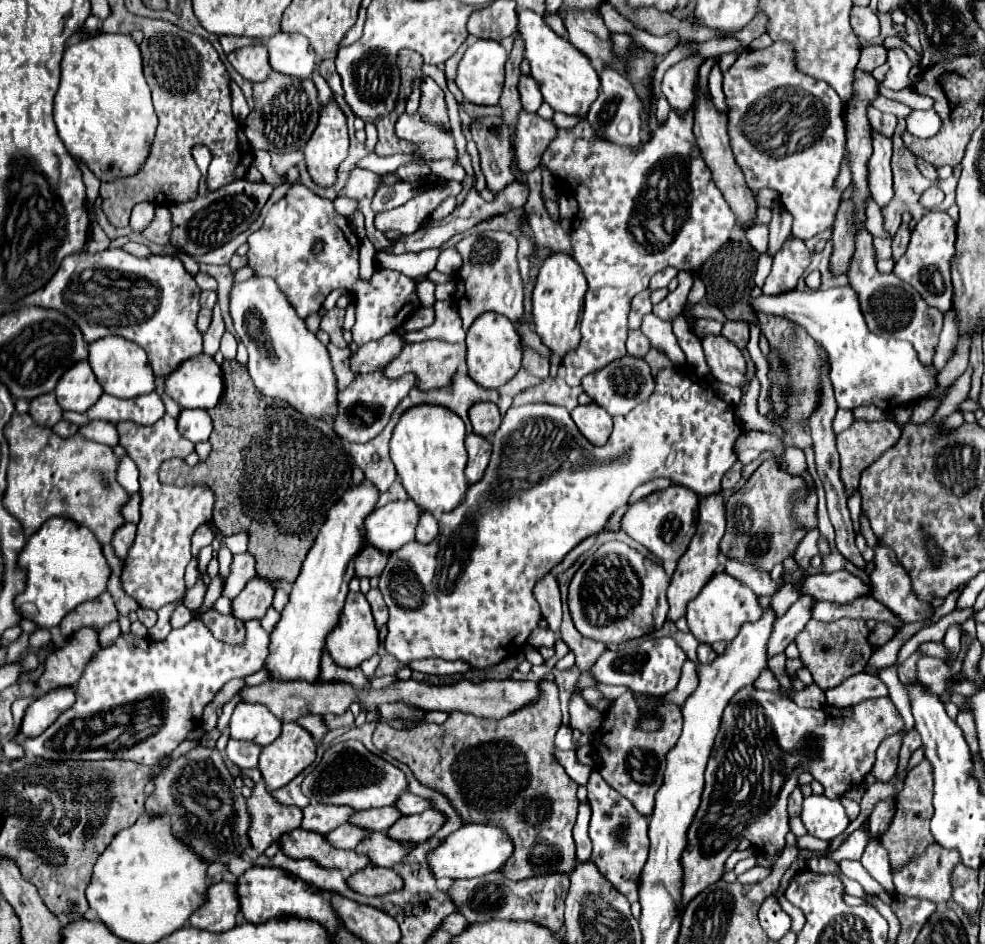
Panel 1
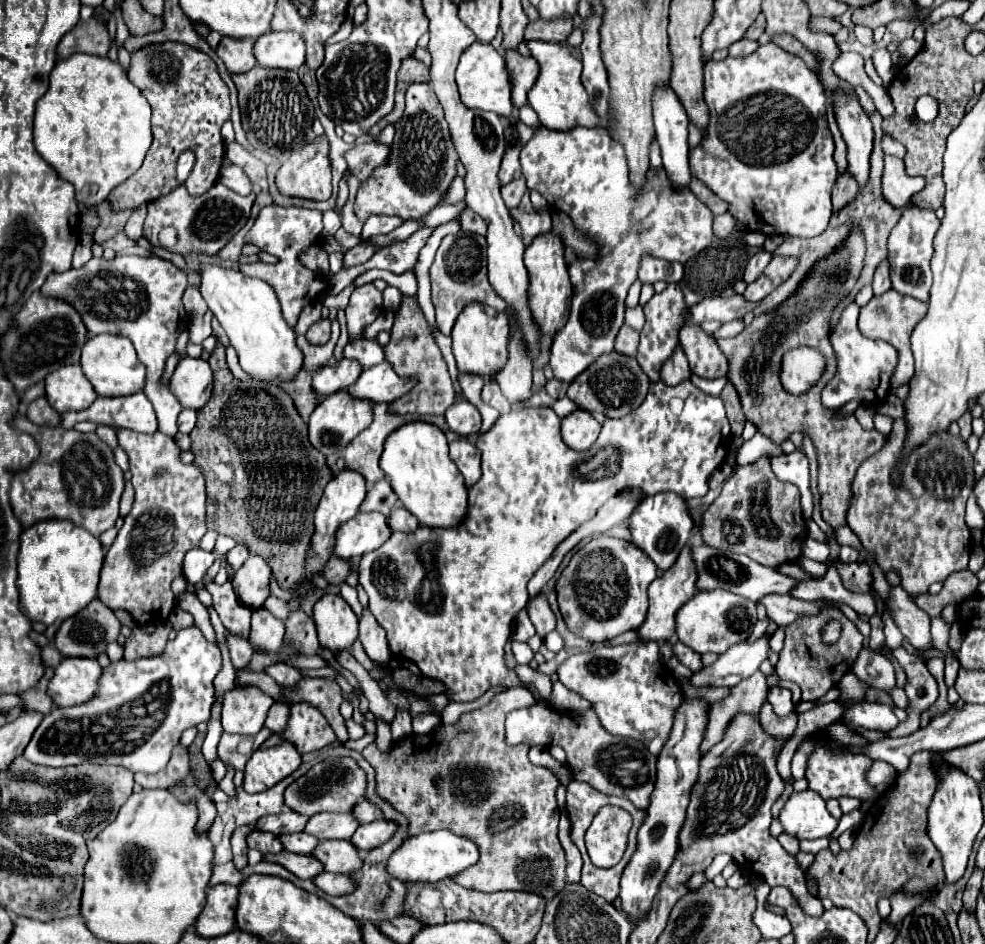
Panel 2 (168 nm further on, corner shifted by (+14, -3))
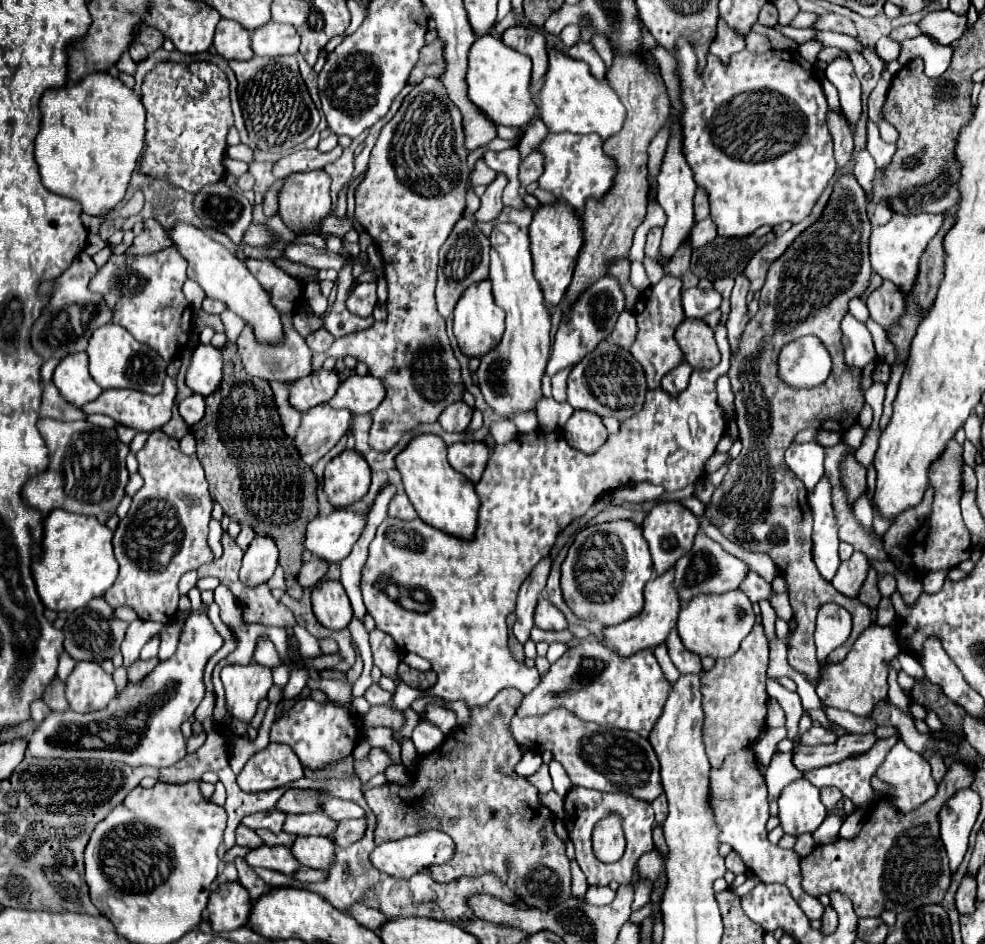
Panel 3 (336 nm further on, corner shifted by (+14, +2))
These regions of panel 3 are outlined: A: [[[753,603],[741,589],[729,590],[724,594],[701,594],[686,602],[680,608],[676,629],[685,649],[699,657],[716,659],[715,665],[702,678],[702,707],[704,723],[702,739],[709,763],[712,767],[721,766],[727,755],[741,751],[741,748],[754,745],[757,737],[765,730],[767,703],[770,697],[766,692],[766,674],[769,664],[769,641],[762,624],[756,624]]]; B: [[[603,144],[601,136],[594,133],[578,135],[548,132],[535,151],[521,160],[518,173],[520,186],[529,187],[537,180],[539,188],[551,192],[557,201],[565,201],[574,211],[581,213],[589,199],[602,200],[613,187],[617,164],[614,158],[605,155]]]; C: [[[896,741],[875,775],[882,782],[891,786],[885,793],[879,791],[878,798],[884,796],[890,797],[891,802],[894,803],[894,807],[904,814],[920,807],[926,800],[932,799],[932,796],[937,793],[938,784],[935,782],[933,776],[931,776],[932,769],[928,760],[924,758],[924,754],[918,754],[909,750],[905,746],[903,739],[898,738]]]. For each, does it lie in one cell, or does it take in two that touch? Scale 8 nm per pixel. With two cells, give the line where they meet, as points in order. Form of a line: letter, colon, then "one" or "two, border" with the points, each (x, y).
A: two, border (756, 624), (731, 655), (716, 659)
B: two, border (535, 150), (542, 155), (543, 159), (543, 170), (538, 180)
C: one

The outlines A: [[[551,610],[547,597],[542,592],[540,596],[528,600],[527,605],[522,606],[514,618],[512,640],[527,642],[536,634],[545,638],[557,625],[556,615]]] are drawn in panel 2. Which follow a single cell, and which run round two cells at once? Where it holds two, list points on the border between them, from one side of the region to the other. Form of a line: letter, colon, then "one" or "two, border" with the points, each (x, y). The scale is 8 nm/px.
A: two, border (527, 605), (528, 617), (536, 633)

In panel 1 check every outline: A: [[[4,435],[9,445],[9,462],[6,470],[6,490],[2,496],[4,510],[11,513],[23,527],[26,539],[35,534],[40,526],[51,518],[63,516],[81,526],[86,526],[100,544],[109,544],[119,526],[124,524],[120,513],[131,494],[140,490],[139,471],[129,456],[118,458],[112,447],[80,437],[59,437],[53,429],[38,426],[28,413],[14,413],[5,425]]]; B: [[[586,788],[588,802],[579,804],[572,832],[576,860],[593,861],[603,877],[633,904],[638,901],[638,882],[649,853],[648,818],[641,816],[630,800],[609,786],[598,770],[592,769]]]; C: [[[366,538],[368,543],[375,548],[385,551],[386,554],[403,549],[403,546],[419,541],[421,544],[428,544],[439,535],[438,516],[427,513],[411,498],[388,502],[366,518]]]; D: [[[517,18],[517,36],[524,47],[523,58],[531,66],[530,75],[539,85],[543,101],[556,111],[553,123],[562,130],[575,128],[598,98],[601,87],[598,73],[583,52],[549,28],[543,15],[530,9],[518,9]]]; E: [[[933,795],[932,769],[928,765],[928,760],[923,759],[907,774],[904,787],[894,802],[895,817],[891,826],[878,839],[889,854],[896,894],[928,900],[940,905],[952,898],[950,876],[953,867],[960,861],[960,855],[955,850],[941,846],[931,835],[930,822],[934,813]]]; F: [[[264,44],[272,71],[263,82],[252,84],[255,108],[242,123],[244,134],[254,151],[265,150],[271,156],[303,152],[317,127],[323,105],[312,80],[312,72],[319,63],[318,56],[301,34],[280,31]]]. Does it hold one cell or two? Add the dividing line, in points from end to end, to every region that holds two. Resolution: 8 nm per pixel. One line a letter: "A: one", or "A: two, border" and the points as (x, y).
A: two, border (118, 458), (115, 478), (129, 495)
B: two, border (587, 803), (591, 809), (587, 826), (587, 833), (591, 842), (590, 858)
C: two, border (424, 511), (420, 515), (415, 529), (416, 540)
D: two, border (556, 112), (577, 114), (582, 118)
E: two, border (934, 841), (918, 853), (913, 854), (905, 862), (892, 867)
F: two, border (272, 71), (282, 73), (285, 76), (311, 77)

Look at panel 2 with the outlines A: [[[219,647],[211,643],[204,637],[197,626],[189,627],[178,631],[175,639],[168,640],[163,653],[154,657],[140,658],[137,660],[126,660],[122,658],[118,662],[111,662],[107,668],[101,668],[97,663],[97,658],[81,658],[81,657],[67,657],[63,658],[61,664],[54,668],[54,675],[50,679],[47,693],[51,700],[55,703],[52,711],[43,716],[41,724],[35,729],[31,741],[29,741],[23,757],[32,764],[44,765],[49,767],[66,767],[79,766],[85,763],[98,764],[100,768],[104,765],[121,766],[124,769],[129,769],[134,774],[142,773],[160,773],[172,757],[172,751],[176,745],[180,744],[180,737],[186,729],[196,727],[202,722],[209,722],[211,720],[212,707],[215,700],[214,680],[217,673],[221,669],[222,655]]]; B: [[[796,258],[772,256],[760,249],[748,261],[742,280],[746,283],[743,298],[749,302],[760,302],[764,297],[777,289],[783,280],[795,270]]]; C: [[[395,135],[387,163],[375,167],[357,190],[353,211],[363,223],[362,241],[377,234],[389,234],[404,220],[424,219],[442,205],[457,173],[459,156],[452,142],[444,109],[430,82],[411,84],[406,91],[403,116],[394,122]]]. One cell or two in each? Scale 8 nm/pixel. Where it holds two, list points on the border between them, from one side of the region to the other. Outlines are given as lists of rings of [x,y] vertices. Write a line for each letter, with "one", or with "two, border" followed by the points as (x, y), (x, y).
A: two, border (102, 669), (99, 687), (89, 700), (73, 706), (55, 706)
B: two, border (772, 256), (762, 273), (746, 286)
C: two, border (402, 220), (393, 215), (373, 214), (364, 224)

